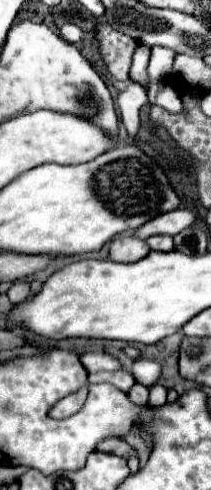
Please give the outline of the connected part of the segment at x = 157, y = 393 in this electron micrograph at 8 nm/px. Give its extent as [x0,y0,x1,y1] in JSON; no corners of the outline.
[148,384,166,406]

